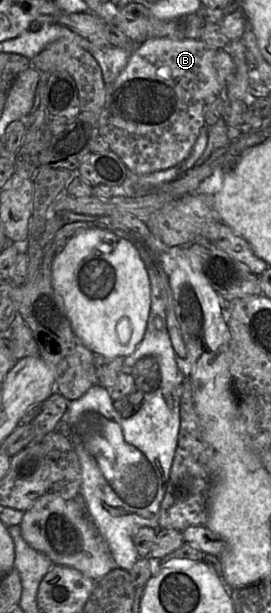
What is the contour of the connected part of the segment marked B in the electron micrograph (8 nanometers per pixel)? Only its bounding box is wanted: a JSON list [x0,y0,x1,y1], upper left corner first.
[98,37,222,175]

